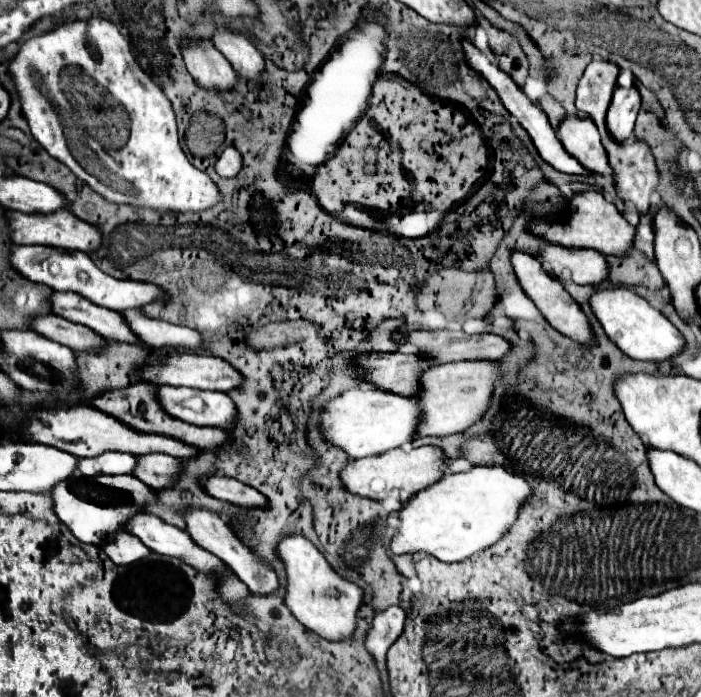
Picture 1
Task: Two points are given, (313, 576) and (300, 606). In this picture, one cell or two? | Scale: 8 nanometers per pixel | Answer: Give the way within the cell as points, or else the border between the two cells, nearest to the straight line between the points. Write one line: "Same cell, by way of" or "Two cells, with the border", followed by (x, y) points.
Same cell, by way of (306, 591)

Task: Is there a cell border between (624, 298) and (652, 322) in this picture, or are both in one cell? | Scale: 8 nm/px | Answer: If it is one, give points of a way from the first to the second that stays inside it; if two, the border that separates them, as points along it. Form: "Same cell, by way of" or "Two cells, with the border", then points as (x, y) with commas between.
Same cell, by way of (637, 309)

